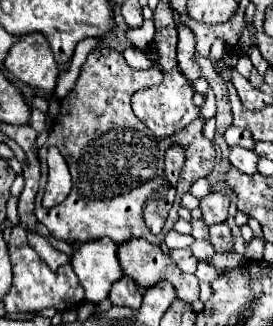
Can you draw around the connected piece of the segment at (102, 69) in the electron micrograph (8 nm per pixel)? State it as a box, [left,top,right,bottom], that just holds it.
[34,46,216,244]

